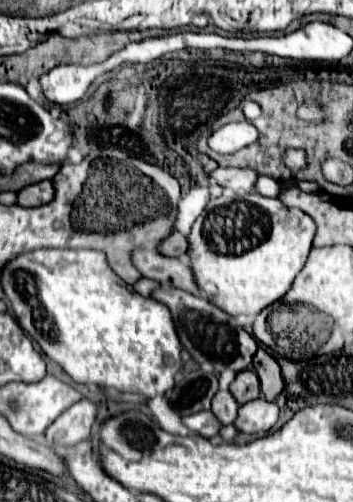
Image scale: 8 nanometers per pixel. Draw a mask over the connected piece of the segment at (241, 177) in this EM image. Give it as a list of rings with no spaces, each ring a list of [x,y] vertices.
[[[218,167],[212,173],[208,173],[210,179],[214,179],[218,185],[232,189],[232,191],[246,191],[250,193],[256,181],[256,173],[252,169],[224,169]]]

